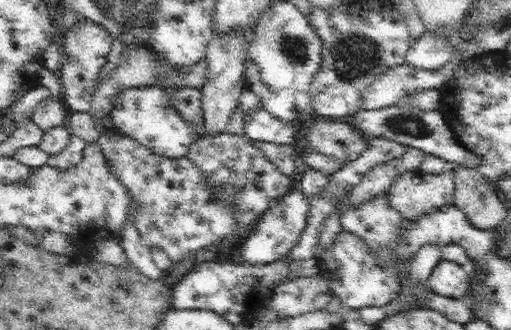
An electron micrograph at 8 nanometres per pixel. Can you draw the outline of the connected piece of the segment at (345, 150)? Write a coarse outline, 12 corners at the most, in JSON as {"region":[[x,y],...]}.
{"region":[[320,120],[308,132],[314,150],[340,164],[367,149],[347,123]]}

